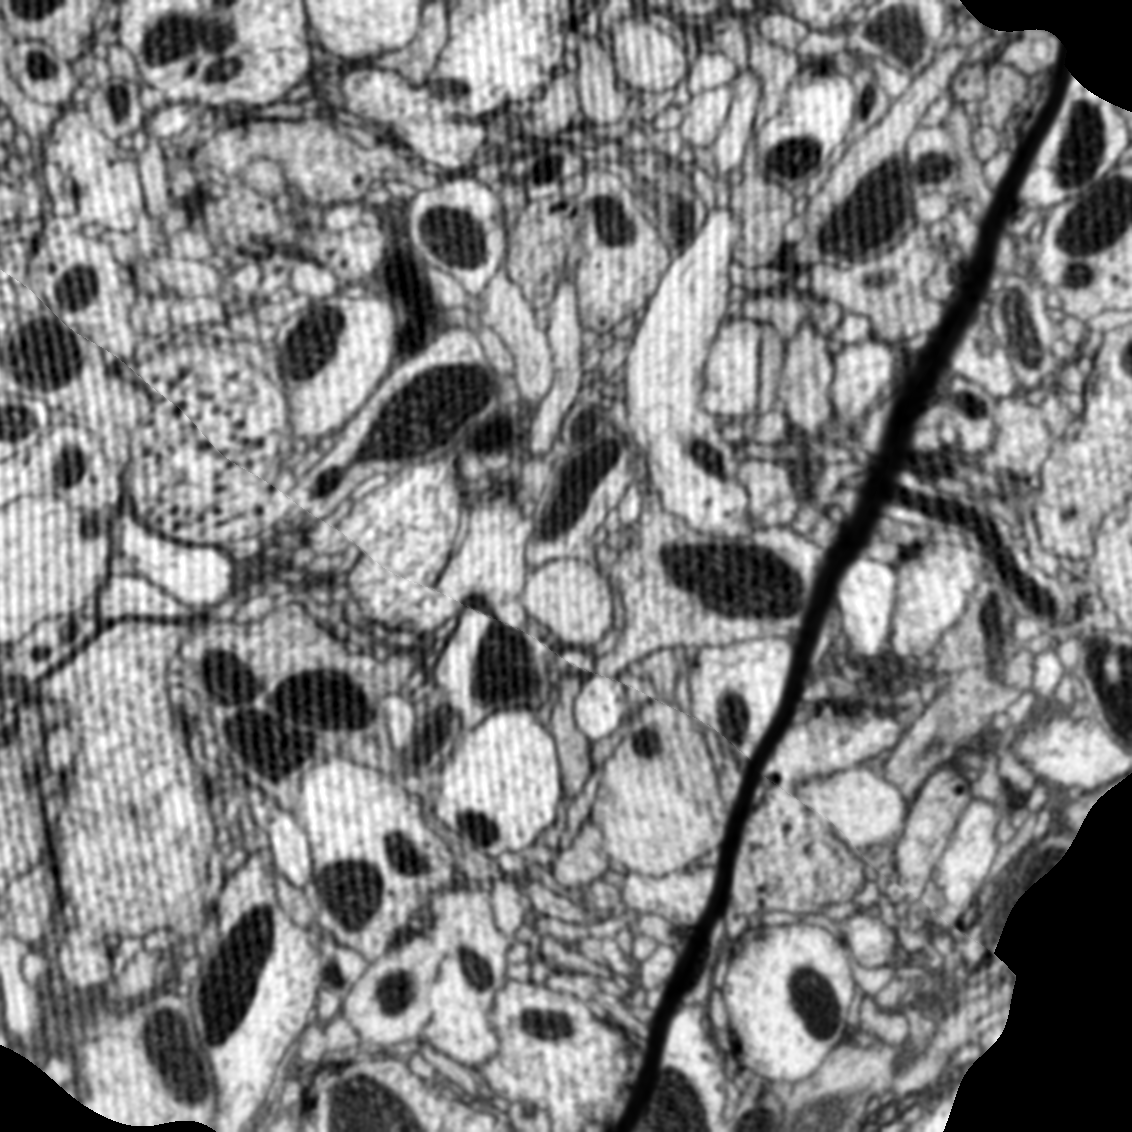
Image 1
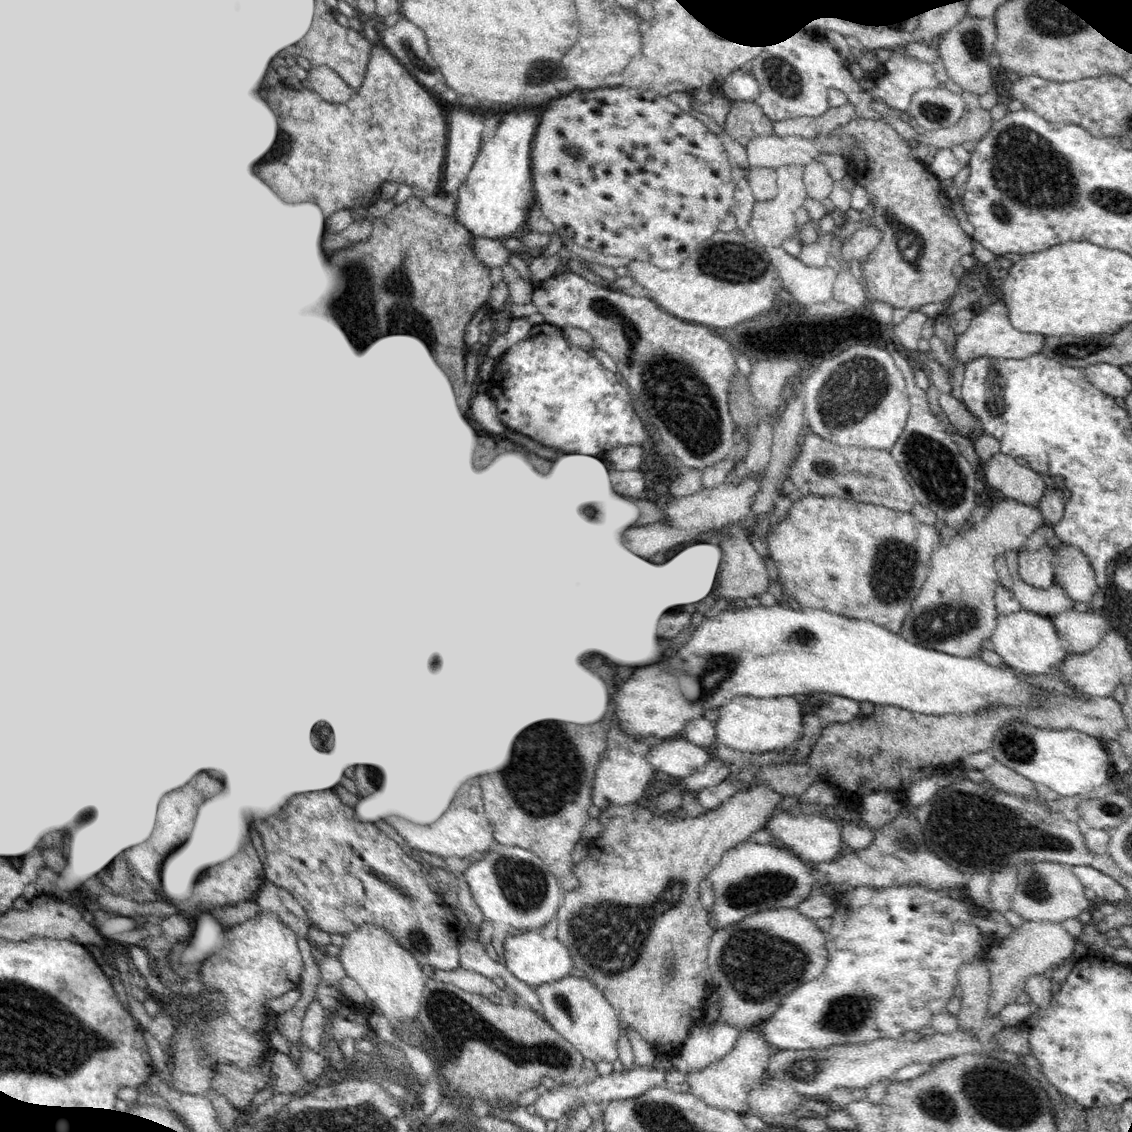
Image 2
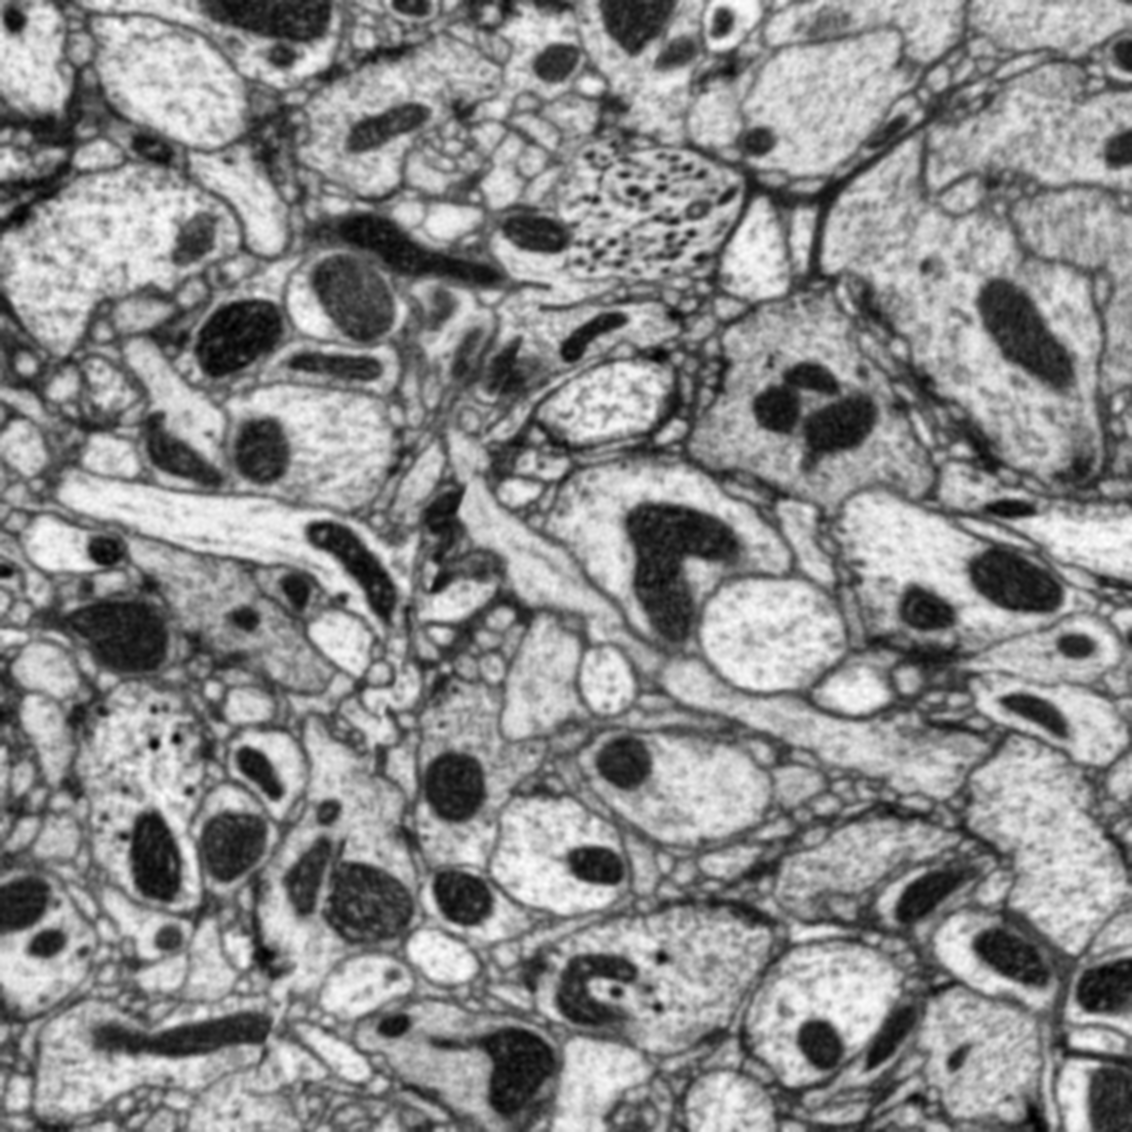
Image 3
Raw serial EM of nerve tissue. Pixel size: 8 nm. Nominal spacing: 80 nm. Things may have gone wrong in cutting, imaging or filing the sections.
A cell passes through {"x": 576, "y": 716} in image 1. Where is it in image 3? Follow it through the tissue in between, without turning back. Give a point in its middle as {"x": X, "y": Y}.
{"x": 604, "y": 680}

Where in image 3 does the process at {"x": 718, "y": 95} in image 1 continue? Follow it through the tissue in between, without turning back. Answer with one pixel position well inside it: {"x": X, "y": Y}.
{"x": 105, "y": 455}

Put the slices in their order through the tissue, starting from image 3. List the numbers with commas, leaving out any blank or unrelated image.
3, 2, 1

